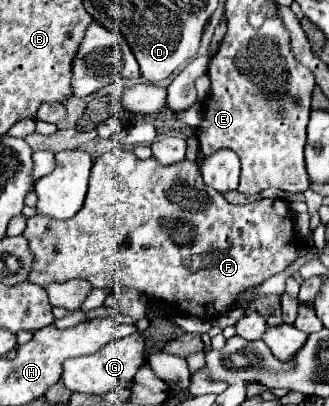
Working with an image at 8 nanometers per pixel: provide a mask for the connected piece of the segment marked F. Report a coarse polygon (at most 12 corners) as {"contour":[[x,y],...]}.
{"contour":[[103,153],[35,215],[29,281],[123,287],[213,321],[297,255],[283,199]]}

